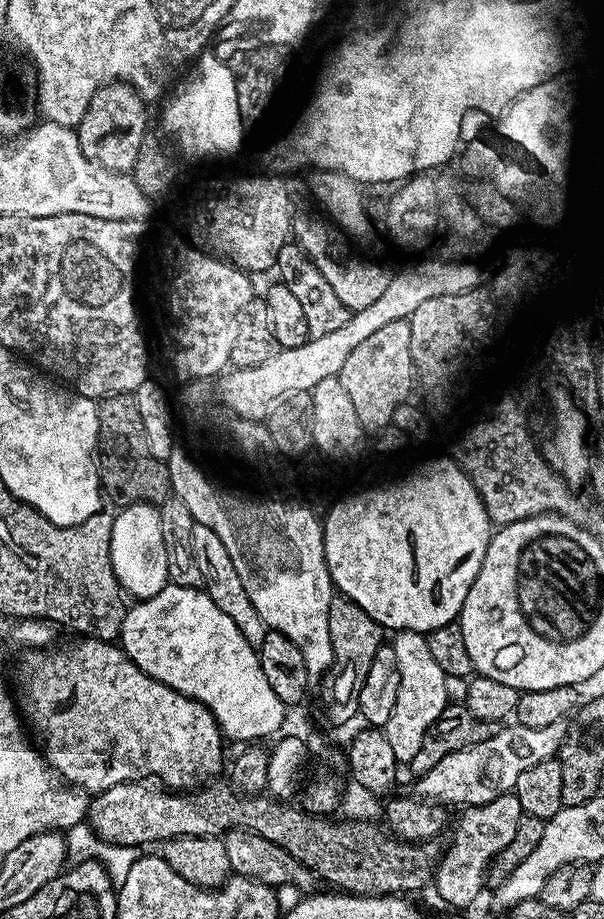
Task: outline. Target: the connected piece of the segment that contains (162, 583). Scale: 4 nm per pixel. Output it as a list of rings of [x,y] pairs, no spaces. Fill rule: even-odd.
[[[131,504],[113,515],[110,530],[110,562],[121,589],[137,601],[154,598],[170,583],[166,566],[166,542],[162,542],[160,510],[154,504]]]

